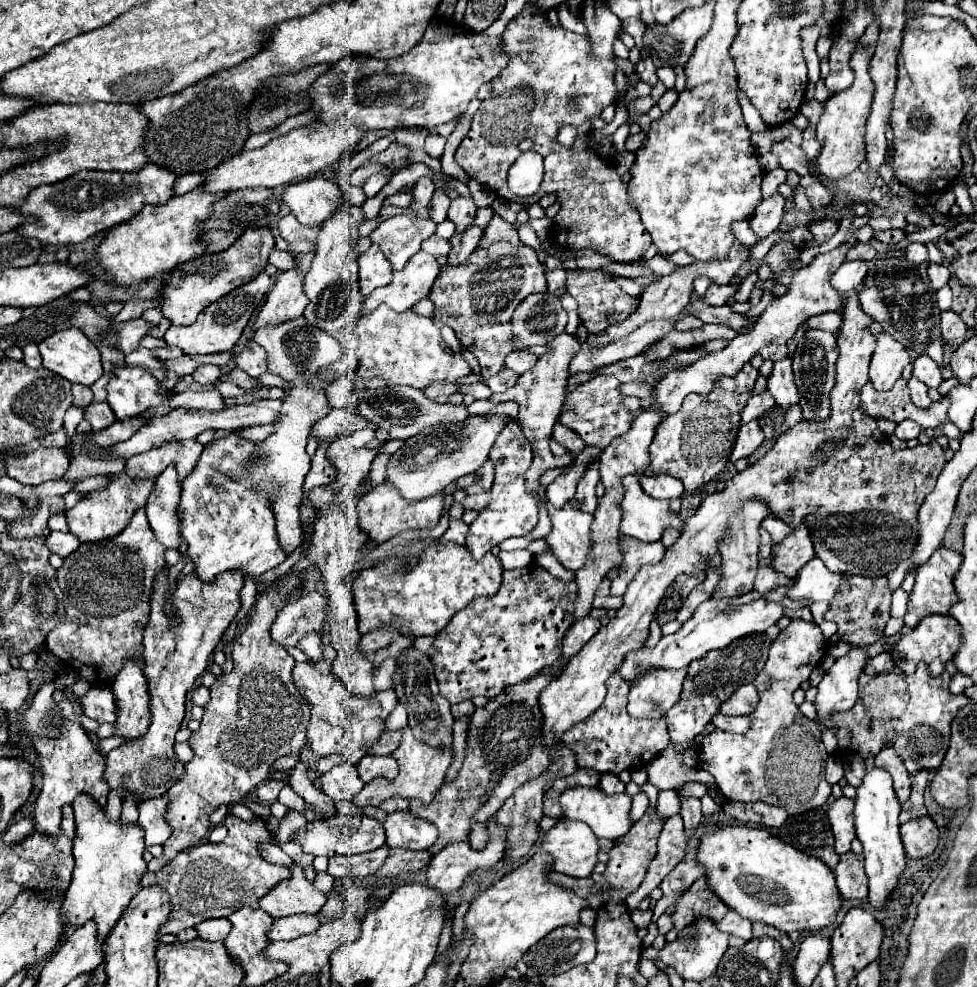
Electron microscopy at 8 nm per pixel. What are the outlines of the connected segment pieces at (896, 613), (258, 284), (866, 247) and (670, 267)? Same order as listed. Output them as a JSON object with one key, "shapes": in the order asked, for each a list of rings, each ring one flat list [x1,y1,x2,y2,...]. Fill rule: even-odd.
{"shapes":[[[899,587,892,594,891,602,891,617,903,617,907,611,907,603,909,601,909,595]],[[262,271,256,279,252,279,250,283,230,291,228,295,220,297,218,301,214,301,212,305,208,305,200,315,198,319,188,325,188,327,170,327,164,335,164,341,168,345,176,345,180,347,186,355,198,355,198,353,226,353,226,351,232,351,236,347,236,343,240,341,242,337,242,331,244,327,248,325,252,313,260,307,264,295,270,291,272,287,272,279,266,271]],[[858,243,848,253,848,259,864,259,864,261,870,261,874,257,876,257,876,249,870,243]],[[656,255,644,263,654,274,659,277,672,274,679,266,668,258]]]}

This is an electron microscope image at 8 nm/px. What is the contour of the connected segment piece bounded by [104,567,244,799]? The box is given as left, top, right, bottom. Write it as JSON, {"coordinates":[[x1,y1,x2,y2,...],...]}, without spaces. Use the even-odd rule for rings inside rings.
{"coordinates":[[164,567,154,579,154,591,150,597,152,613,144,631,144,661,152,693,152,721,146,735,124,741,108,753,104,771,104,777,112,789,124,785,124,793,134,791,140,793,142,799,152,799,166,793,182,775,184,765,174,755,174,735,185,717,186,693,206,671,210,655,220,643,222,633,236,619,236,613,242,607,240,591,244,587,244,573,240,569,220,573,210,583,200,581,196,573,190,573,180,577,172,591,168,575,168,567],[166,603,172,605,174,617,166,613]]}

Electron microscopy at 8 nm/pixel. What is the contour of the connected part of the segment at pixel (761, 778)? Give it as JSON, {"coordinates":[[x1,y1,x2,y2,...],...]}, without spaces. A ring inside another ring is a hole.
{"coordinates":[[792,619,792,623,780,631,780,635,774,639,768,651,768,661,764,669,754,677,754,685,760,695,760,703,750,715,750,729,742,735,736,733,724,733,724,731,712,731,704,737,700,747,700,767,714,775,718,789,726,799,732,801,762,801,770,805,784,807,790,815,800,815,804,811,812,811,816,807,822,807,830,795,830,783,824,777,824,767,828,753,822,743,822,731,820,727,806,719,798,707,794,705,793,693,800,687,802,681,808,679,808,675,818,667,822,657,826,655,828,645,822,639,822,631,816,623,808,623,802,619]]}

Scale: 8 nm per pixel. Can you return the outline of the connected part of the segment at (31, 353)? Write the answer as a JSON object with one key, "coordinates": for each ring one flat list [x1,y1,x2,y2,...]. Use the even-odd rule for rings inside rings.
{"coordinates":[[32,343,32,345,26,345,24,349,24,361,30,365,30,367,40,367,42,365,42,357,40,357,40,351,38,351,38,345]]}

